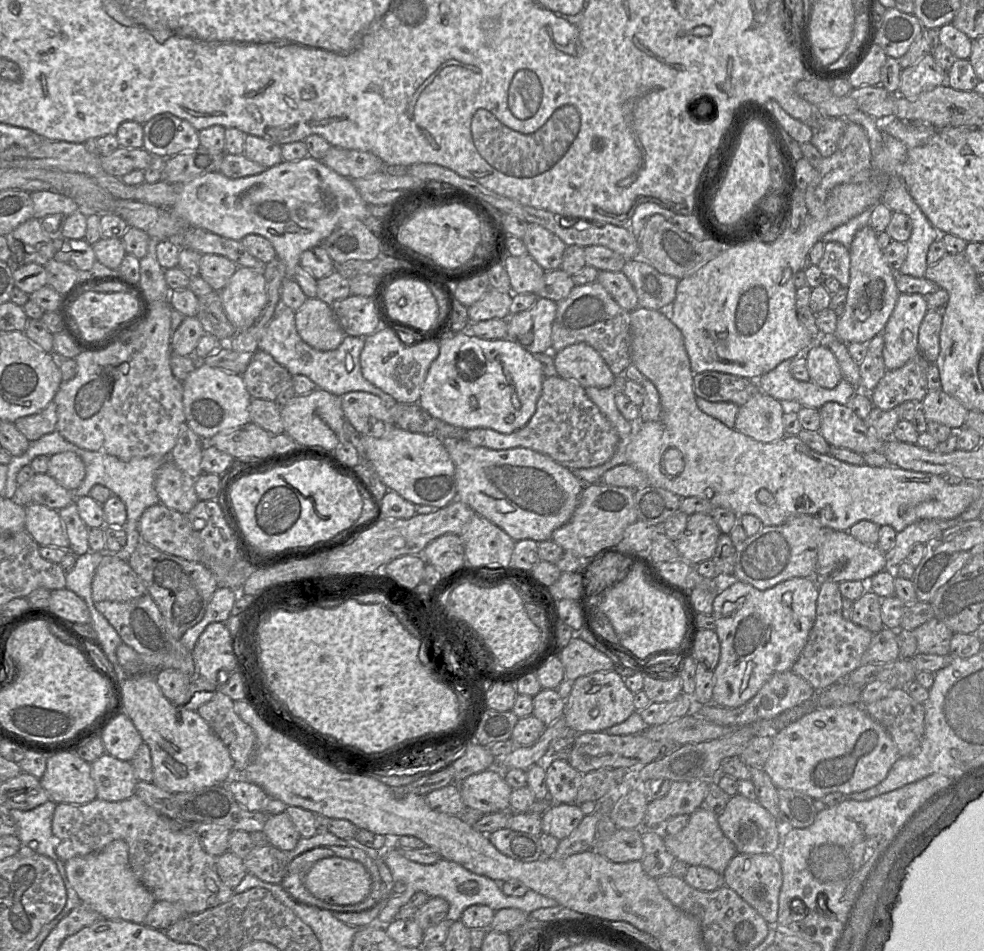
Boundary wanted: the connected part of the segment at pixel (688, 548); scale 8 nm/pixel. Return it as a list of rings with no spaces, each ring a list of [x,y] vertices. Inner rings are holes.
[[[694,513],[689,516],[682,535],[673,542],[681,559],[697,565],[712,559],[721,534],[719,526],[711,515]]]

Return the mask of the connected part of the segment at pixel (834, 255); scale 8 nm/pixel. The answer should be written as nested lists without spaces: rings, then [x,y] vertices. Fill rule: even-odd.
[[[839,242],[825,244],[824,254],[817,265],[825,276],[836,278],[841,287],[848,287],[850,282],[849,249]]]

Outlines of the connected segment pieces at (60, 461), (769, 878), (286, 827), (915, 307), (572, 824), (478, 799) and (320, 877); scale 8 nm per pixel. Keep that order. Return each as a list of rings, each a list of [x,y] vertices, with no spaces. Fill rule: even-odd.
[[[74,452],[50,456],[47,474],[70,492],[75,492],[86,475],[83,460]]]
[[[737,853],[730,860],[722,875],[726,886],[754,908],[770,926],[775,925],[782,884],[782,872],[777,854]]]
[[[284,811],[270,815],[262,830],[269,839],[270,845],[284,851],[292,851],[301,838],[289,815]]]
[[[900,293],[883,329],[883,359],[886,370],[902,367],[918,351],[920,324],[928,311],[925,296]]]
[[[551,803],[541,815],[541,831],[561,840],[567,837],[583,819],[576,803]]]
[[[496,768],[474,773],[457,783],[464,806],[489,814],[510,811],[512,788]]]
[[[337,856],[317,861],[304,878],[306,889],[333,905],[355,905],[371,890],[371,875],[359,861]]]

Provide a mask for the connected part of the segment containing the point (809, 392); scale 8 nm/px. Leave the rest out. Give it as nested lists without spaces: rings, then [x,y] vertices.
[[[792,359],[778,364],[773,370],[757,379],[759,389],[788,407],[810,407],[820,409],[828,402],[849,405],[857,389],[843,379],[833,389],[818,386],[811,380],[795,379],[790,371]]]

